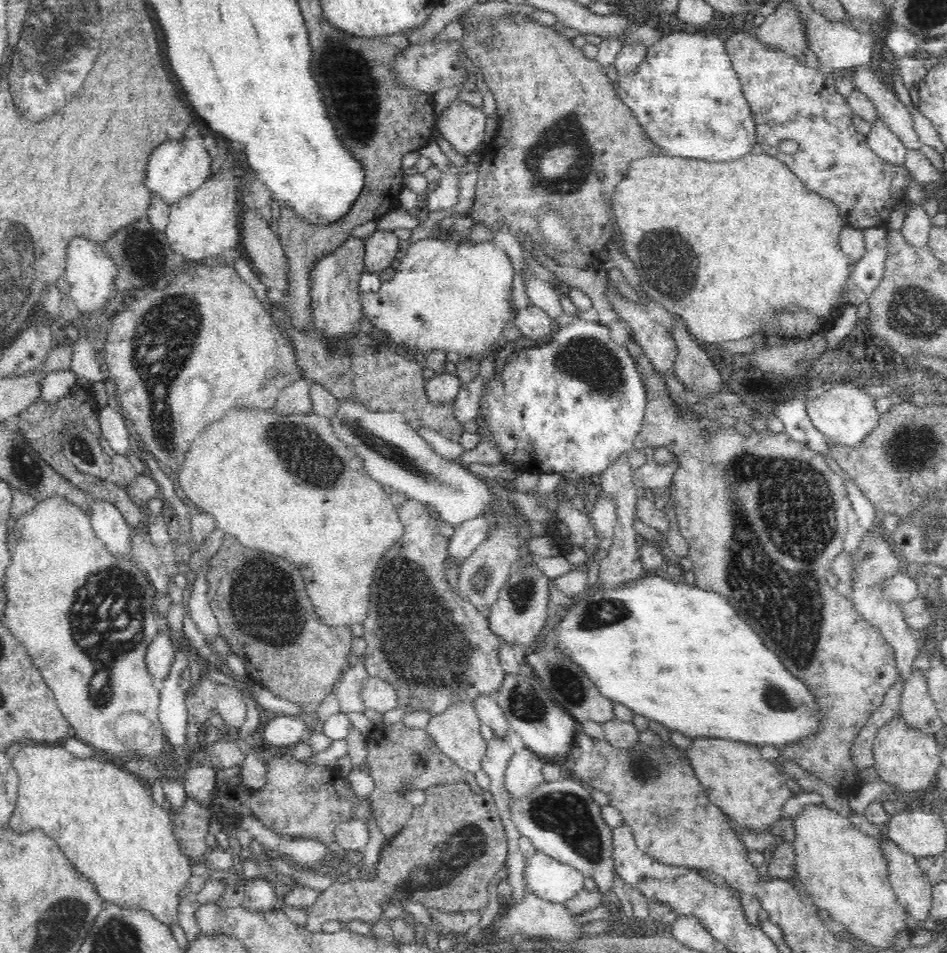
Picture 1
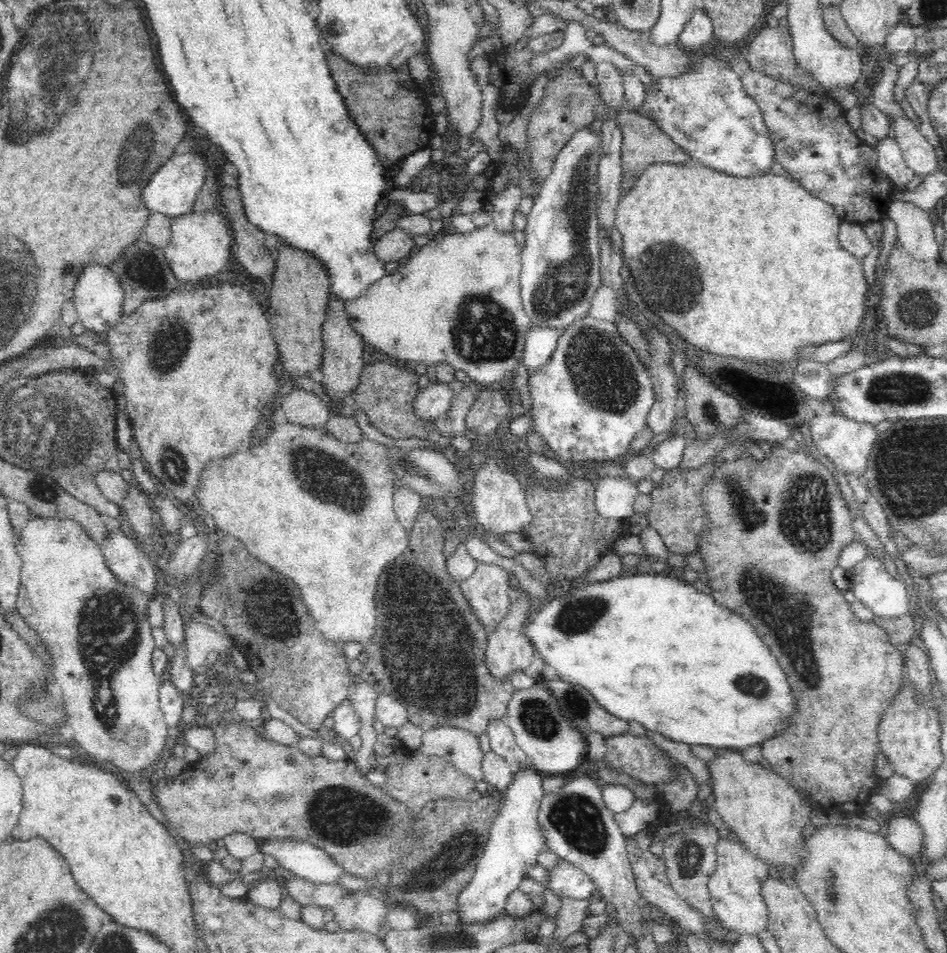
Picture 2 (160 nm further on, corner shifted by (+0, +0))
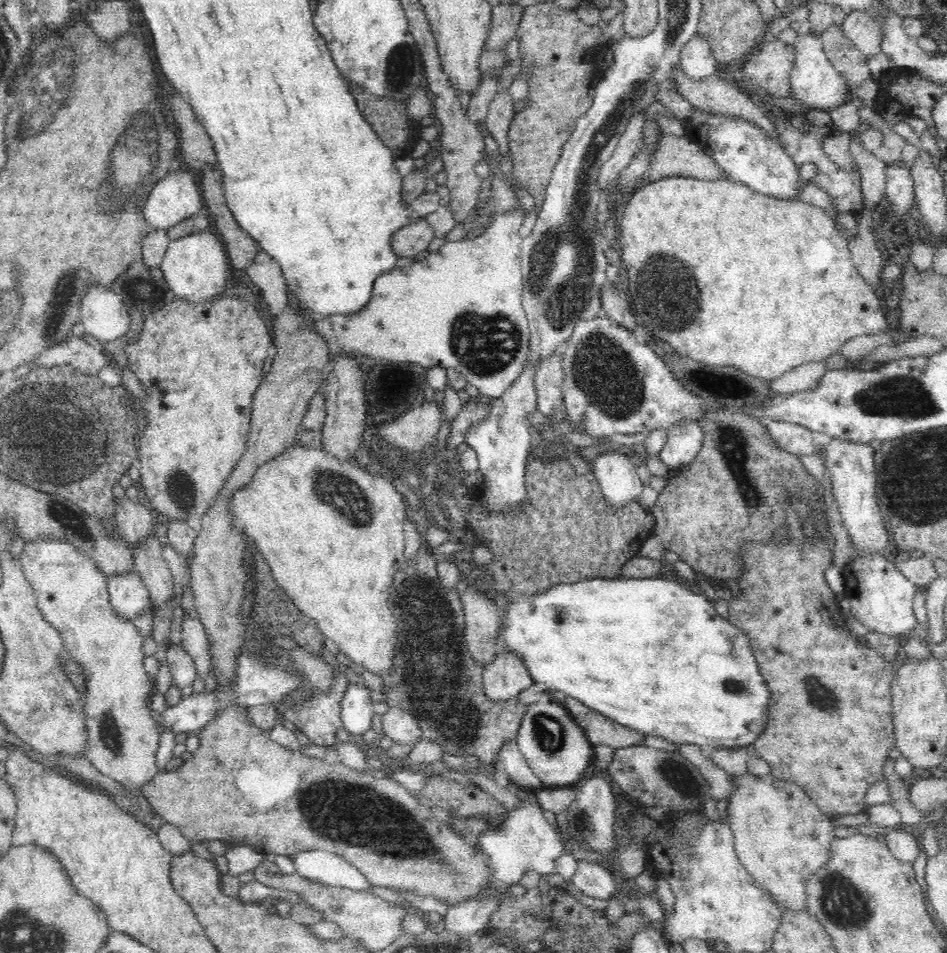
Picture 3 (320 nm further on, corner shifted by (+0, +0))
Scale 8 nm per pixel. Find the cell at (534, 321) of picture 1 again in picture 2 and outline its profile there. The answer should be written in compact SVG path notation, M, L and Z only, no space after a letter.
M532 325L527 332L523 365L528 375L536 373L547 364L551 356L556 352L558 339L562 333L550 327Z

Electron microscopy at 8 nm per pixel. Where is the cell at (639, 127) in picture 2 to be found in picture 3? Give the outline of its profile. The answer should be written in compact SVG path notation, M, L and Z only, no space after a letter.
M662 134L658 150L650 160L649 170L641 176L642 186L658 182L665 176L683 175L708 181L726 179L727 175L713 161L704 147L686 137Z

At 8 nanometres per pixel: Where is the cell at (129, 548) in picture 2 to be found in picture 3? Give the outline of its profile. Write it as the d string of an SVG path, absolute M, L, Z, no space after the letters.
M139 573L114 576L108 582L112 608L123 619L134 620L151 606L148 590L143 586Z

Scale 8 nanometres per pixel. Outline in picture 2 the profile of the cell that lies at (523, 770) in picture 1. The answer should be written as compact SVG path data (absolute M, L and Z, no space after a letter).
M529 767L523 768L514 774L511 785L504 794L505 798L502 802L499 815L494 820L489 830L489 838L487 845L484 846L484 852L480 860L477 862L472 880L468 886L458 894L456 898L456 913L460 922L468 925L484 924L505 915L505 908L508 902L508 896L519 888L520 881L526 876L527 872L535 866L540 865L538 857L543 852L550 851L548 839L544 836L538 822L538 813L544 796L542 790L543 776L538 771L534 771Z

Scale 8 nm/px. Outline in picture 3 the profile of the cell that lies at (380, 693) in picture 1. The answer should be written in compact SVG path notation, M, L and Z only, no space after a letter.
M392 707L383 715L383 735L392 739L392 742L400 745L417 745L424 739L418 721L412 713Z

